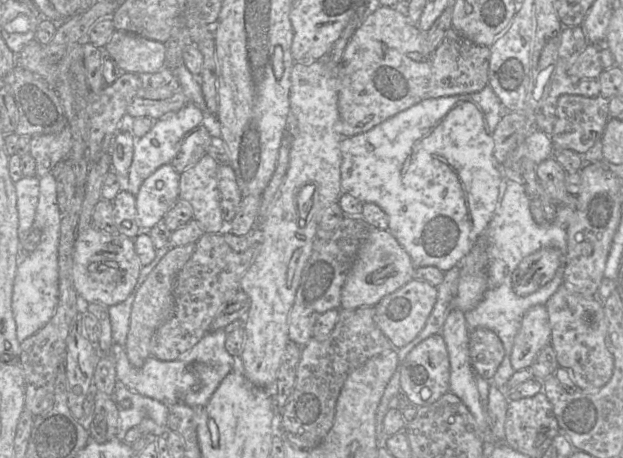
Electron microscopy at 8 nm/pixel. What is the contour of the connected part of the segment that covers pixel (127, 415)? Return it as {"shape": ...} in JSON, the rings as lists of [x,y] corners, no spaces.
{"shape":[[[116,380],[112,397],[118,409],[121,434],[125,434],[130,428],[139,425],[144,418],[151,419],[155,425],[153,432],[144,436],[156,438],[165,435],[168,431],[169,406],[127,388],[118,380]]]}

